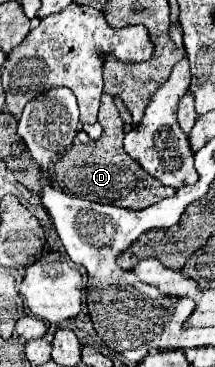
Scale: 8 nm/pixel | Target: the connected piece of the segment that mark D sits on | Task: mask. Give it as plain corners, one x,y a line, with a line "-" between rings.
106,94
102,96
98,122
104,128
104,132
98,140
94,140
90,144
74,144
54,164
54,182
62,192
78,196
78,198
88,198
92,202
114,204
114,206
124,206
124,208
134,208
134,210
150,206
152,202
160,202
176,192
174,188
164,186
158,178
150,176
136,160
132,160
124,152
124,148
122,148
124,122
118,116
118,108
116,108
112,96
106,96

